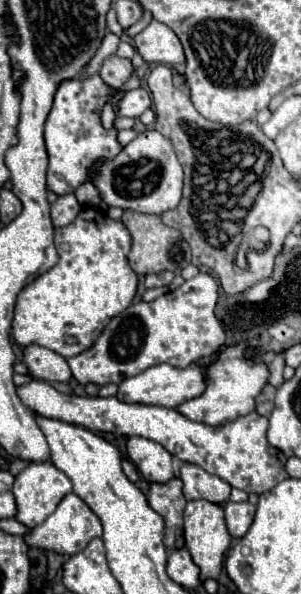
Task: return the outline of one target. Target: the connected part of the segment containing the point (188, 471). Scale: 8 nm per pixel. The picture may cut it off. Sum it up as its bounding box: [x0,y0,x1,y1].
[179,462,231,504]

